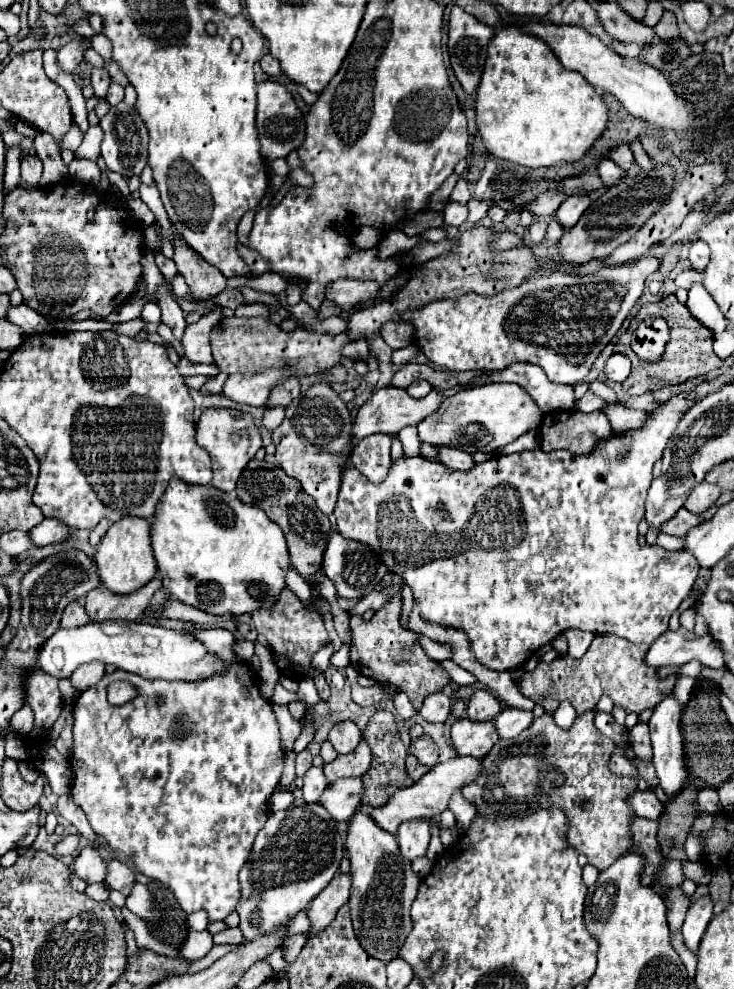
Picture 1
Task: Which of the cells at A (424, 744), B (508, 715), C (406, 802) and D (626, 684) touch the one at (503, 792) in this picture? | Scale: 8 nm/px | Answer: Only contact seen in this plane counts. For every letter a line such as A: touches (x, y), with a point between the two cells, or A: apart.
A: apart
B: touches (519, 732)
C: touches (478, 775)
D: touches (586, 711)

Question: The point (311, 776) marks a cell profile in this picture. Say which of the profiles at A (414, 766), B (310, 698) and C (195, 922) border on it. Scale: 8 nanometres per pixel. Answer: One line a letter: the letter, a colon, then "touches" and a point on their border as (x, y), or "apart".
A: apart
B: apart
C: apart

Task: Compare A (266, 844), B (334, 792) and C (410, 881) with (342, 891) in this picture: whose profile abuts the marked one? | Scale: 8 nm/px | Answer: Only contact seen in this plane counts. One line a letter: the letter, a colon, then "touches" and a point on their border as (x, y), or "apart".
A: touches (320, 891)
B: apart
C: touches (350, 888)

